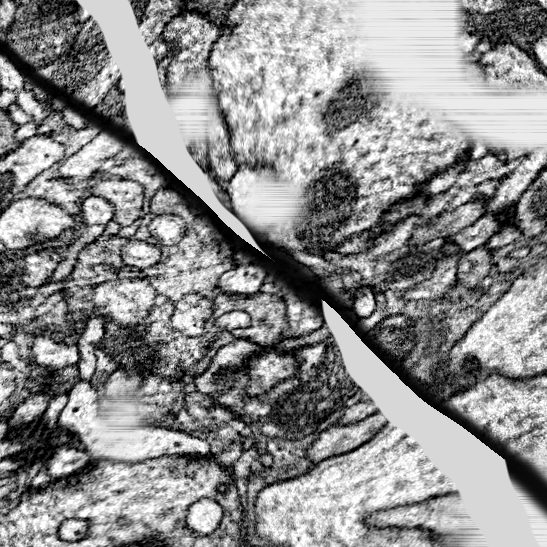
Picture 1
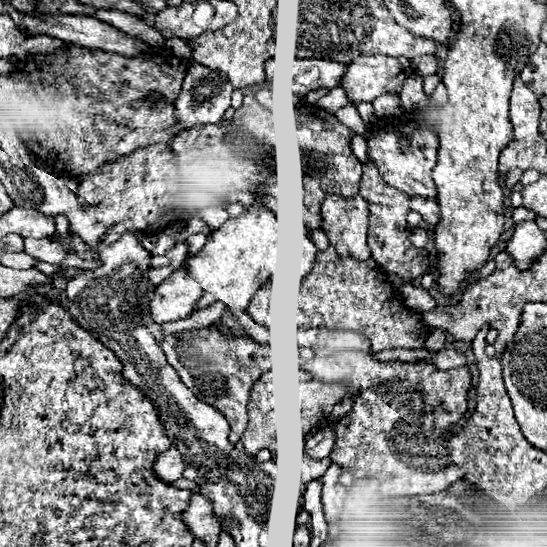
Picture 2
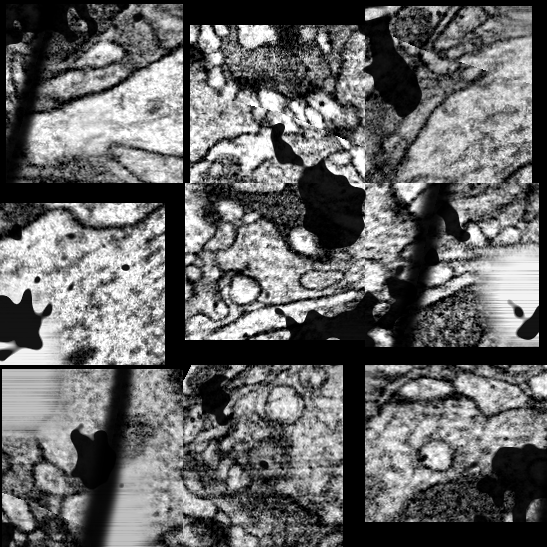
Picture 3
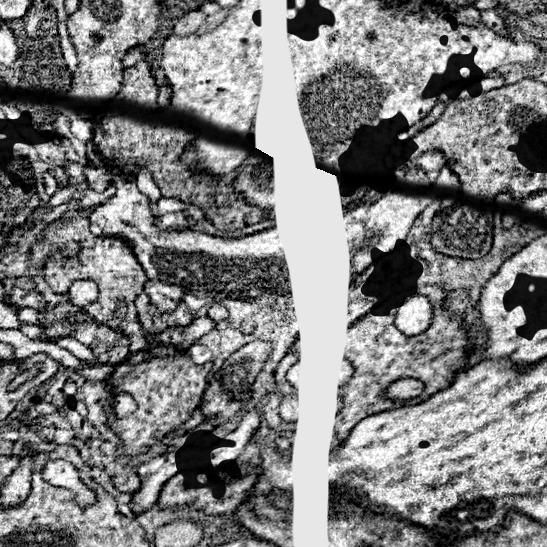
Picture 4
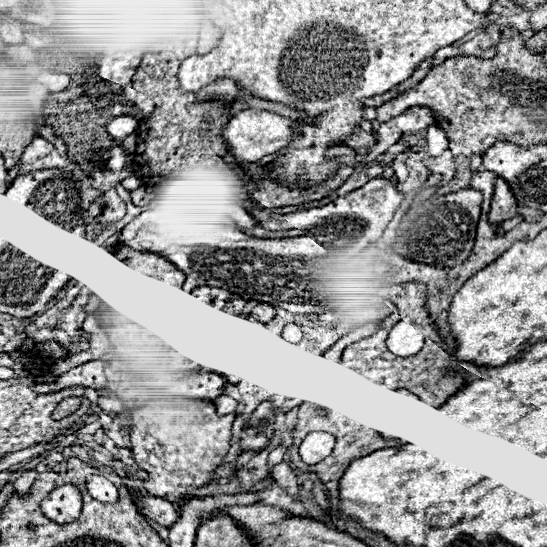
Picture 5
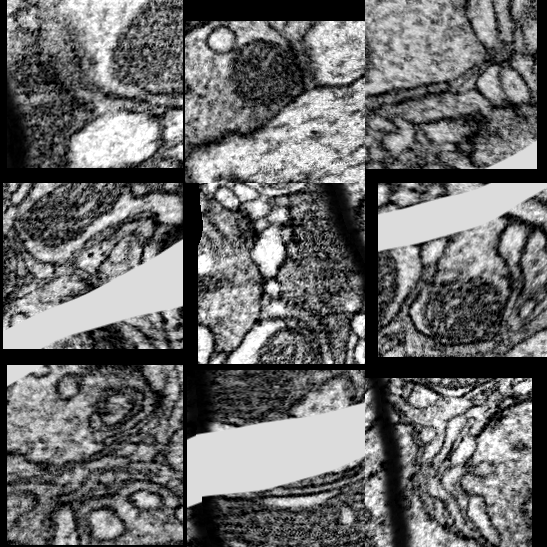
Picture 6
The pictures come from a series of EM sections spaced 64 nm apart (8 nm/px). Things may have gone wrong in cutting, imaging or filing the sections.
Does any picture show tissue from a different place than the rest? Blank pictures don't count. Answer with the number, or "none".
2

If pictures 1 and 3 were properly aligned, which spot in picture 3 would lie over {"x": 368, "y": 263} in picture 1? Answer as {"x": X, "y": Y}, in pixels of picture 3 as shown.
{"x": 489, "y": 208}

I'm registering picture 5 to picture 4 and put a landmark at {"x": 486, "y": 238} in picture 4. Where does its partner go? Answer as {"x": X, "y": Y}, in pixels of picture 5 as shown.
{"x": 466, "y": 241}

